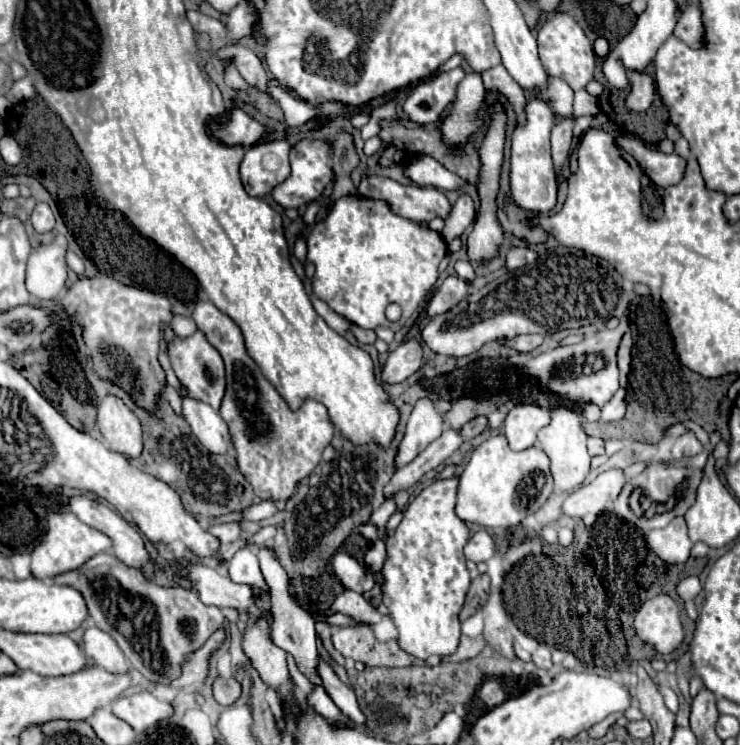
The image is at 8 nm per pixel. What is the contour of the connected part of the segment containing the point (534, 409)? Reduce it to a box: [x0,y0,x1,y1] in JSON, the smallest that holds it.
[505,405,549,451]

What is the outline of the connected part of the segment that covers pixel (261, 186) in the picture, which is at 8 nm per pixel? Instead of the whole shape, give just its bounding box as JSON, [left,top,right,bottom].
[241,141,289,197]

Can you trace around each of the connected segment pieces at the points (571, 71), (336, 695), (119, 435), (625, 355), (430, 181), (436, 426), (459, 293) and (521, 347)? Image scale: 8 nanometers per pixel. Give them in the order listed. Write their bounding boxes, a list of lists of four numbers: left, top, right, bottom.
[[537,13,595,91],[319,661,365,727],[97,397,143,459],[617,333,631,385],[405,155,465,191],[395,399,443,469],[427,275,469,319],[509,335,543,353]]

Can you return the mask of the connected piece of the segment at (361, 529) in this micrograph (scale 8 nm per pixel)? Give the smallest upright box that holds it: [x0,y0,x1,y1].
[357,519,377,541]

